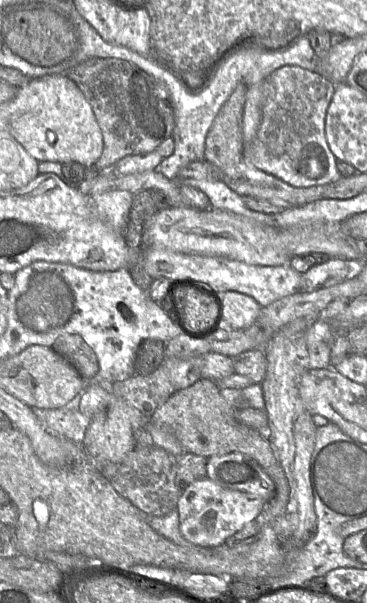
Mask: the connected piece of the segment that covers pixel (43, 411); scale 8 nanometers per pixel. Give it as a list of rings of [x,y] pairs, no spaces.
[[[82,390],[59,408],[31,407],[36,418],[49,432],[82,444],[91,418],[80,410]]]

